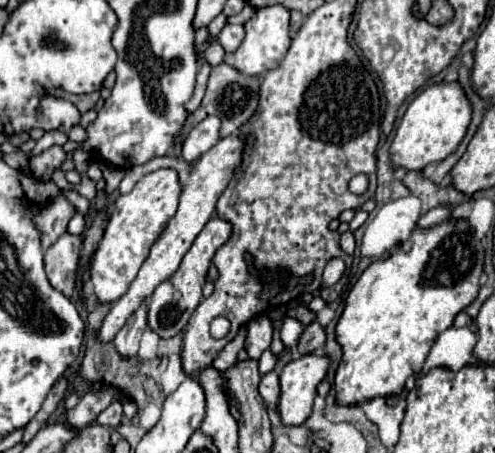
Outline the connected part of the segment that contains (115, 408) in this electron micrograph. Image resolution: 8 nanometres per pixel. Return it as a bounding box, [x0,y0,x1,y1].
[96,401,122,427]

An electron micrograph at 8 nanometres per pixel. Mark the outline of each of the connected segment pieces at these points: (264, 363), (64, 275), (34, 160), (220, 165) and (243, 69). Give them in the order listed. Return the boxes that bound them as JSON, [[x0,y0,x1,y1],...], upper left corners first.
[[258,349,276,375],[44,233,82,297],[30,145,66,179],[98,135,244,341],[224,5,290,77]]

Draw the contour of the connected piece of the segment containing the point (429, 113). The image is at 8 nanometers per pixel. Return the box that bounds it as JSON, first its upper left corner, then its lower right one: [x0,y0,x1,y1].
[390,83,472,169]

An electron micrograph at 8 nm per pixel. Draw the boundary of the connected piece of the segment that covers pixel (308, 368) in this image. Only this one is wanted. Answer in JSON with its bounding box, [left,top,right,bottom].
[278,355,326,425]

